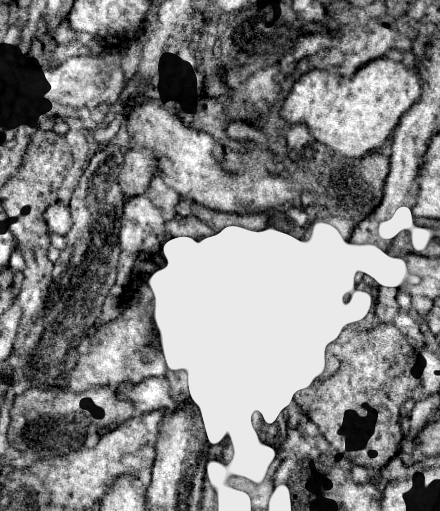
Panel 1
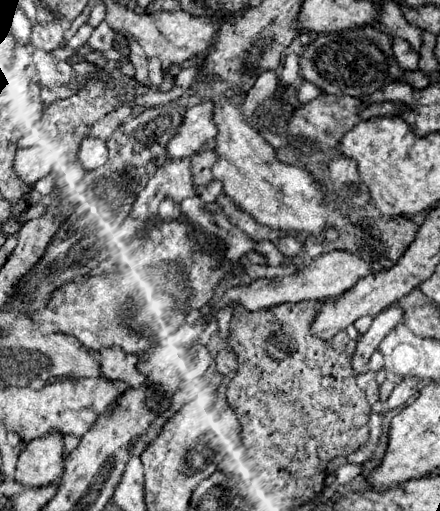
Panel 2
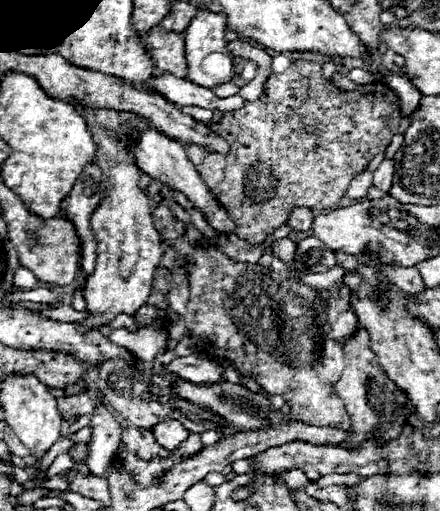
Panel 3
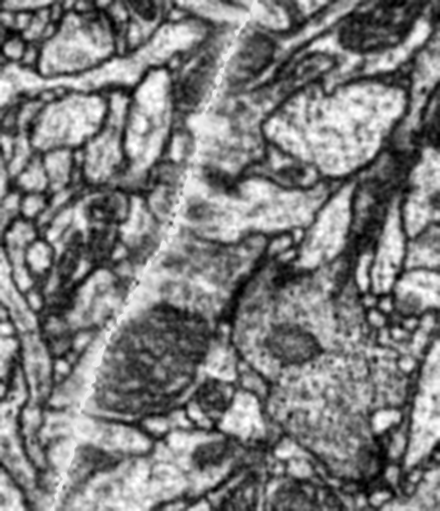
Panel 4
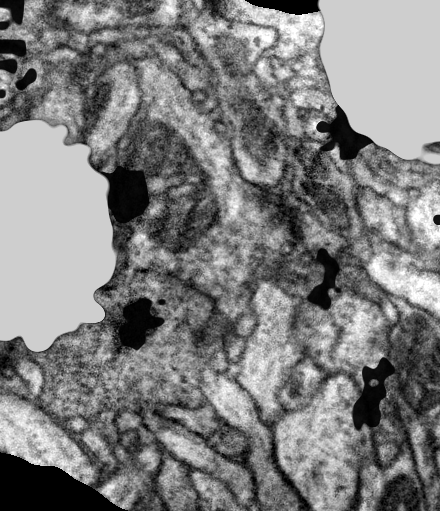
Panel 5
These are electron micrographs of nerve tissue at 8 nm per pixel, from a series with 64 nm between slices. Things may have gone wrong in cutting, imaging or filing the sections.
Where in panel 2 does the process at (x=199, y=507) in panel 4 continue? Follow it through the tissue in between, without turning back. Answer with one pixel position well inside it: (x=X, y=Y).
(x=129, y=497)

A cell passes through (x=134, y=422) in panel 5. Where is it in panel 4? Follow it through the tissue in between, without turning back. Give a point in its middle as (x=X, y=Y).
(x=376, y=318)

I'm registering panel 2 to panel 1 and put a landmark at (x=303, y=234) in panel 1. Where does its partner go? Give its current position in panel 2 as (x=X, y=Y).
(x=309, y=264)

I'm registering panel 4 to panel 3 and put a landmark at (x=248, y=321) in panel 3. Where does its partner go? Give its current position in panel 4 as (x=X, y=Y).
(x=151, y=331)

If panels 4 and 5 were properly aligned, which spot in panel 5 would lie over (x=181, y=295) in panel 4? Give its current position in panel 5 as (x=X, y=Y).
(x=219, y=236)

